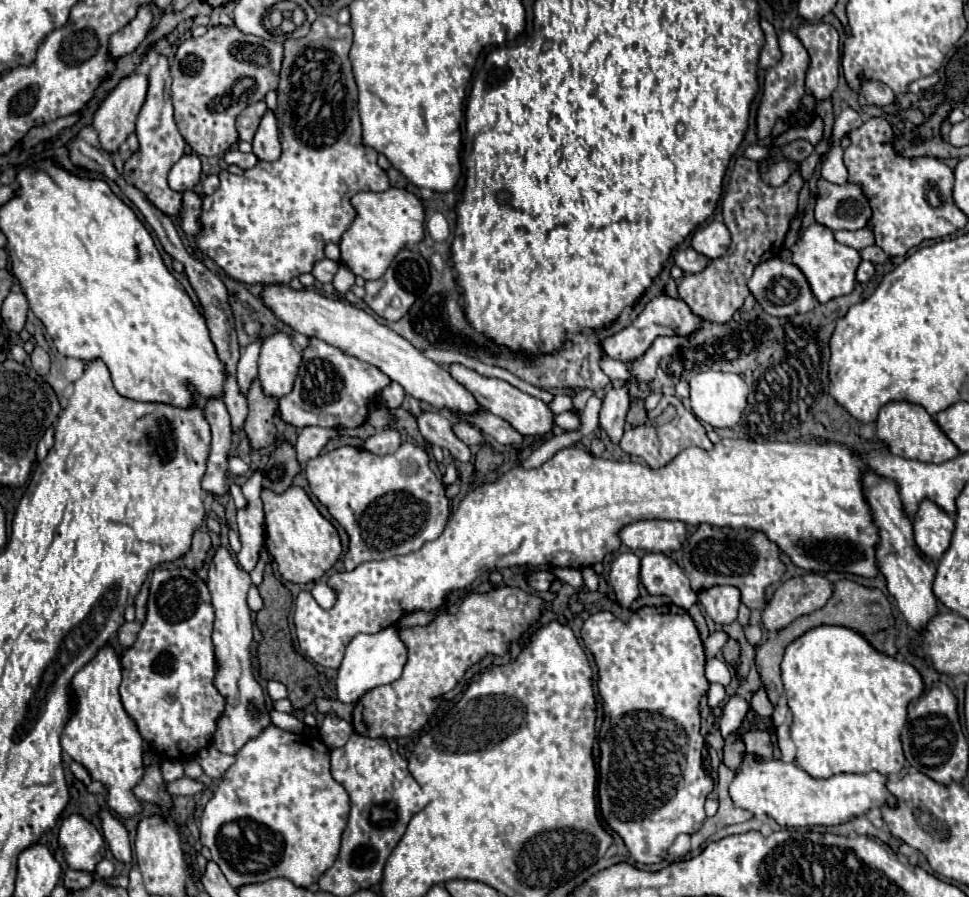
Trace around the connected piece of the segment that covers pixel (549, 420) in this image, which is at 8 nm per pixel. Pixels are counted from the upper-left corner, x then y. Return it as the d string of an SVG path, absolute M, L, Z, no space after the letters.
M459 363L449 365L447 371L451 373L451 377L453 377L455 381L459 381L463 387L467 387L467 389L471 391L471 395L475 397L475 401L477 401L483 409L487 409L487 411L491 411L493 415L505 419L505 421L507 421L511 427L515 427L521 435L545 435L545 433L551 429L551 425L553 425L553 413L549 411L549 407L547 407L541 399L531 397L531 395L519 391L517 387L509 385L509 383L503 381L503 379L483 377L483 375L479 375L477 371L473 371L473 369L465 367L465 365L459 365Z

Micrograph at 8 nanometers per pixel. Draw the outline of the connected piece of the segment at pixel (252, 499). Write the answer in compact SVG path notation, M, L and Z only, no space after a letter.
M253 473L249 477L249 483L243 485L243 493L249 499L247 509L237 511L237 527L239 527L239 539L241 539L241 551L237 553L237 559L245 571L251 571L257 563L259 549L263 547L265 537L265 519L263 519L263 503L259 499L261 493L261 473Z

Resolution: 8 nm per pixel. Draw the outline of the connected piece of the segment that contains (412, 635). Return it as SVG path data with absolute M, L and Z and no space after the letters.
M497 587L489 593L471 593L463 599L457 615L441 611L425 627L401 629L401 637L407 645L407 663L403 675L391 685L377 687L365 693L353 709L353 729L363 737L396 739L417 733L427 724L431 713L441 699L441 693L449 693L465 671L481 661L485 655L503 655L509 643L539 619L543 599L533 597L515 587Z

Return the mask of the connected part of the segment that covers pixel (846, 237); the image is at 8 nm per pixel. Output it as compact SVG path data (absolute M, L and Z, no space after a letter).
M871 227L857 229L857 231L837 231L835 239L843 245L849 245L849 247L857 249L857 251L861 251L863 247L869 247L869 245L875 243L875 235L873 235Z

